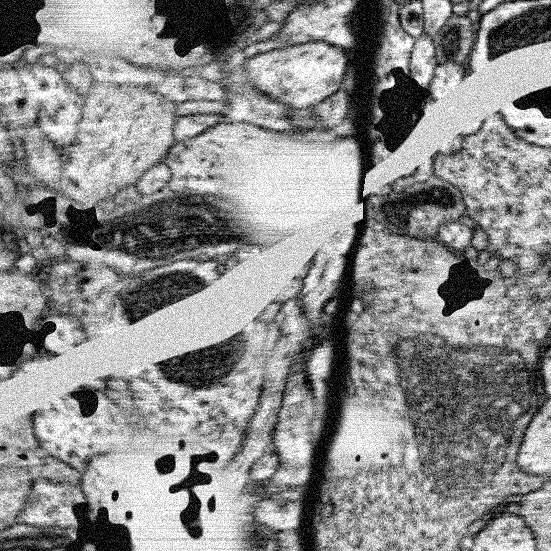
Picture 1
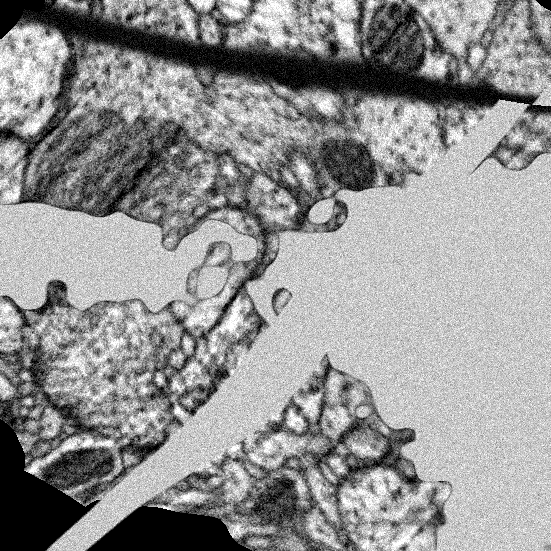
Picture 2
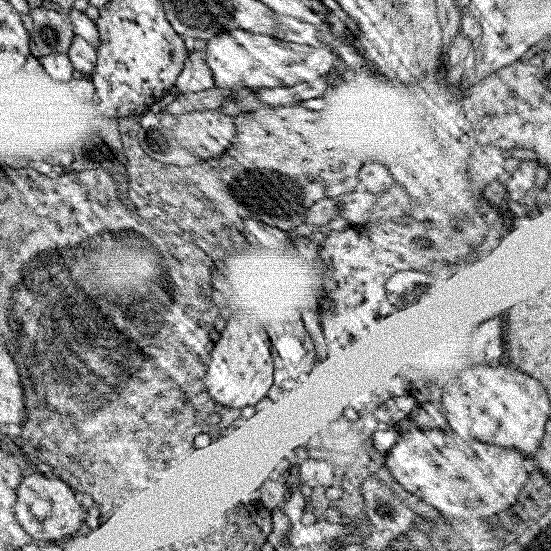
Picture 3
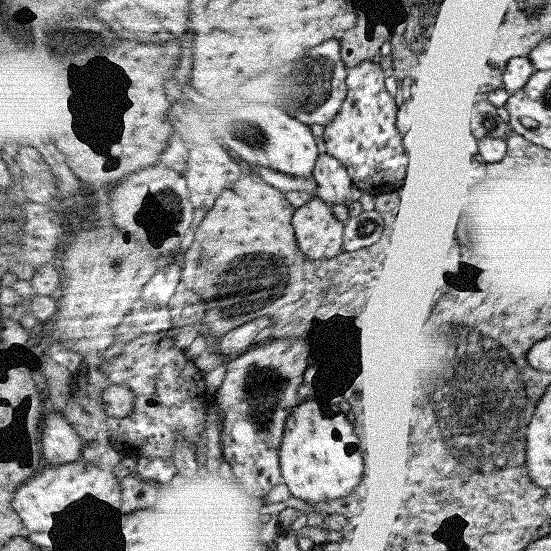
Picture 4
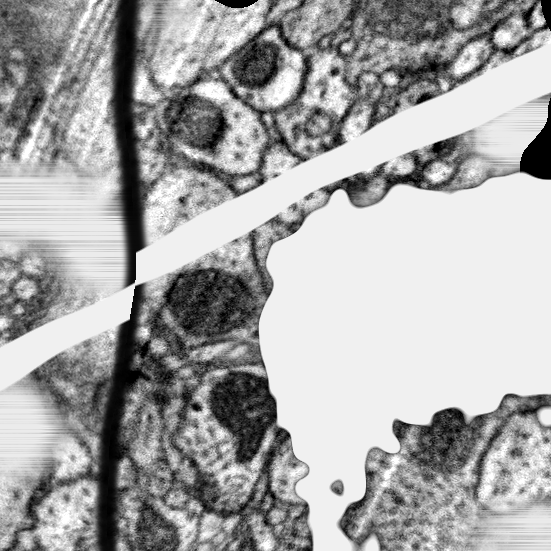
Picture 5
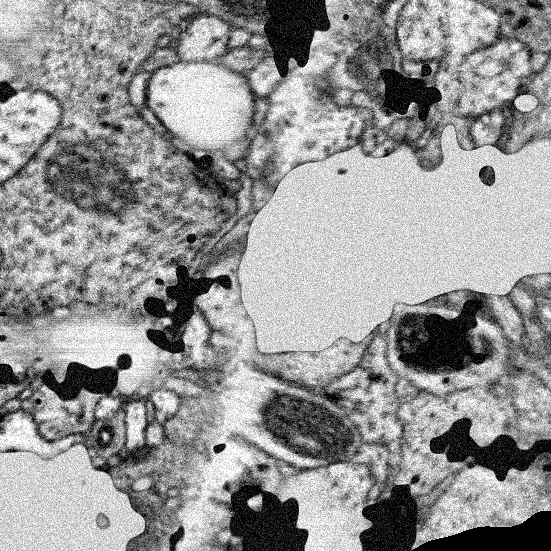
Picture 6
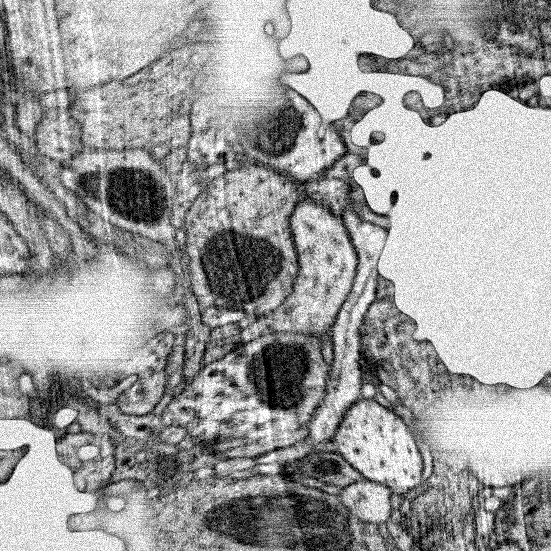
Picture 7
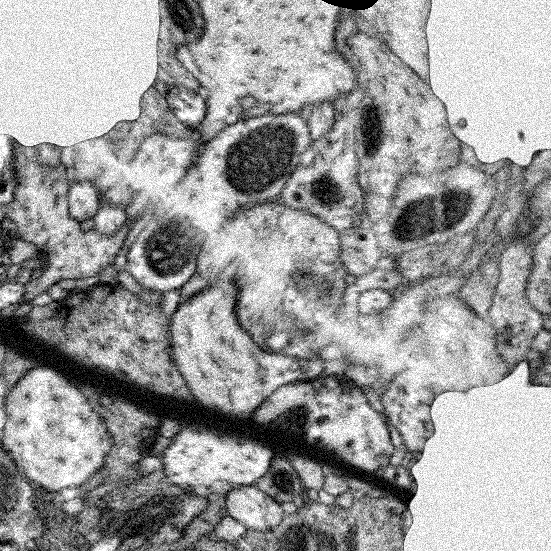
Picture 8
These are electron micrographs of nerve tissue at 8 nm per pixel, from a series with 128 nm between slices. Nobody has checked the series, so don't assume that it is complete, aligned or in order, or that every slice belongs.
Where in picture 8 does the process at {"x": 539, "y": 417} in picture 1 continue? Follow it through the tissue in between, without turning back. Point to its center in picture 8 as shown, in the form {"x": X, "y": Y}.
{"x": 51, "y": 433}

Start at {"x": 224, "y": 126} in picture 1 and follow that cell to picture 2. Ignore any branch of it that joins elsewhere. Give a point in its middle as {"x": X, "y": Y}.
{"x": 137, "y": 126}

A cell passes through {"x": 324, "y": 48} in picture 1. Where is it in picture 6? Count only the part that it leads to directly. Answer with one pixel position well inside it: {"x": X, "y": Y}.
{"x": 300, "y": 427}

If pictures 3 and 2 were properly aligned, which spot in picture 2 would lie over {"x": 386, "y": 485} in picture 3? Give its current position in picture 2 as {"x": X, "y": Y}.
{"x": 323, "y": 506}

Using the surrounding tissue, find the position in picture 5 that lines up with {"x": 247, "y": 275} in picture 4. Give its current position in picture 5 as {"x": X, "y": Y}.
{"x": 211, "y": 289}

